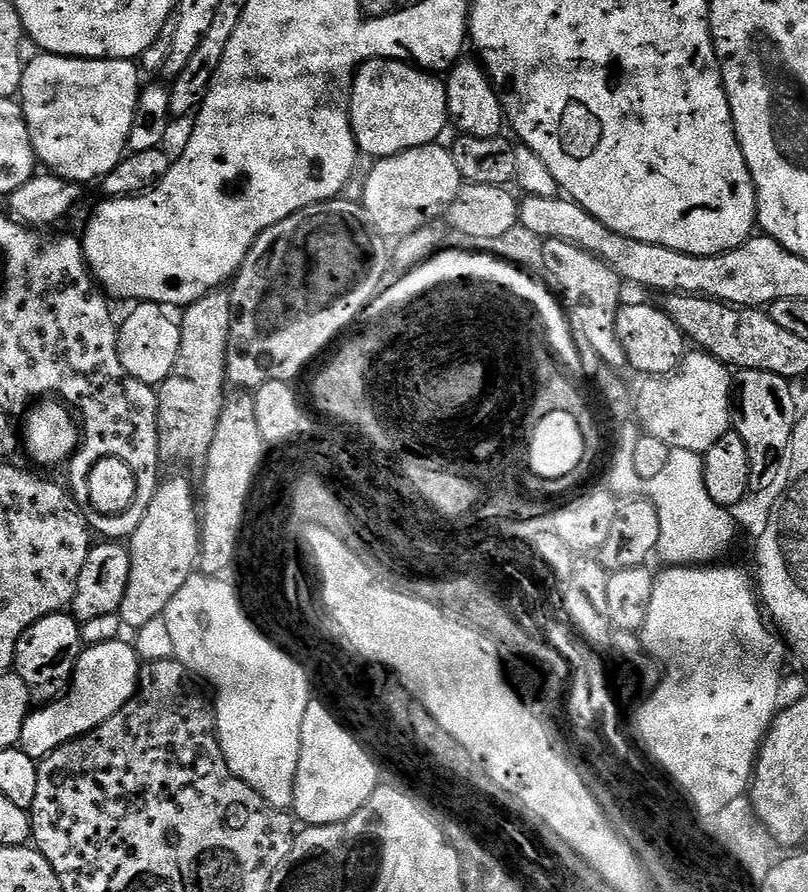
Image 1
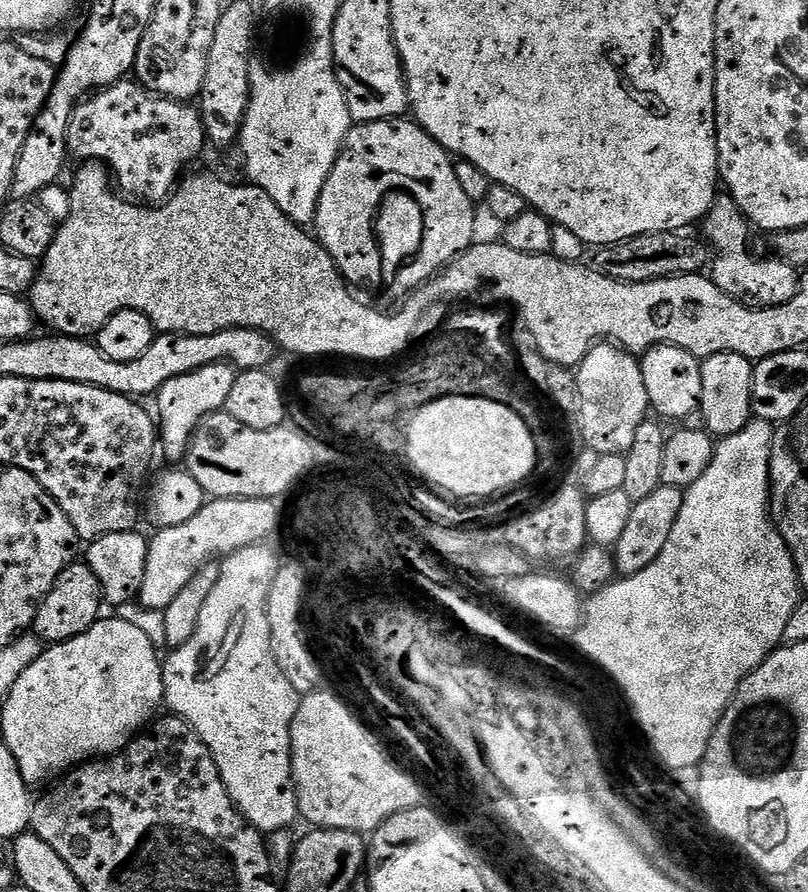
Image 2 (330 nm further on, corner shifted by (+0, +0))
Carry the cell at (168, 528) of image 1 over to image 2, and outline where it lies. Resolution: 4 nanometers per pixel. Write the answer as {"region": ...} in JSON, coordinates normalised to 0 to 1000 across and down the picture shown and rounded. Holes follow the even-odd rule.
{"region":[[[261,408],[250,415],[225,419],[199,433],[192,445],[192,461],[196,463],[196,493],[200,499],[200,511],[208,516],[226,517],[238,499],[238,491],[250,472],[281,454],[285,437],[290,437],[293,414],[286,408]],[[198,461],[198,466],[197,462]]]}

